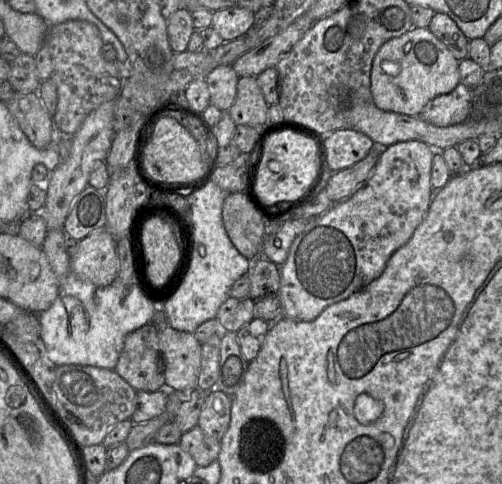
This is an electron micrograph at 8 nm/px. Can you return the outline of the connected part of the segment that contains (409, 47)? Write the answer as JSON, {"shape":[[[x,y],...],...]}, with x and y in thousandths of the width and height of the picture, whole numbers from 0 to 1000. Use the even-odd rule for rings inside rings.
{"shape":[[[823,56],[749,107],[739,143],[743,211],[763,229],[837,240],[855,209],[896,192],[916,171],[914,128],[853,56]]]}

